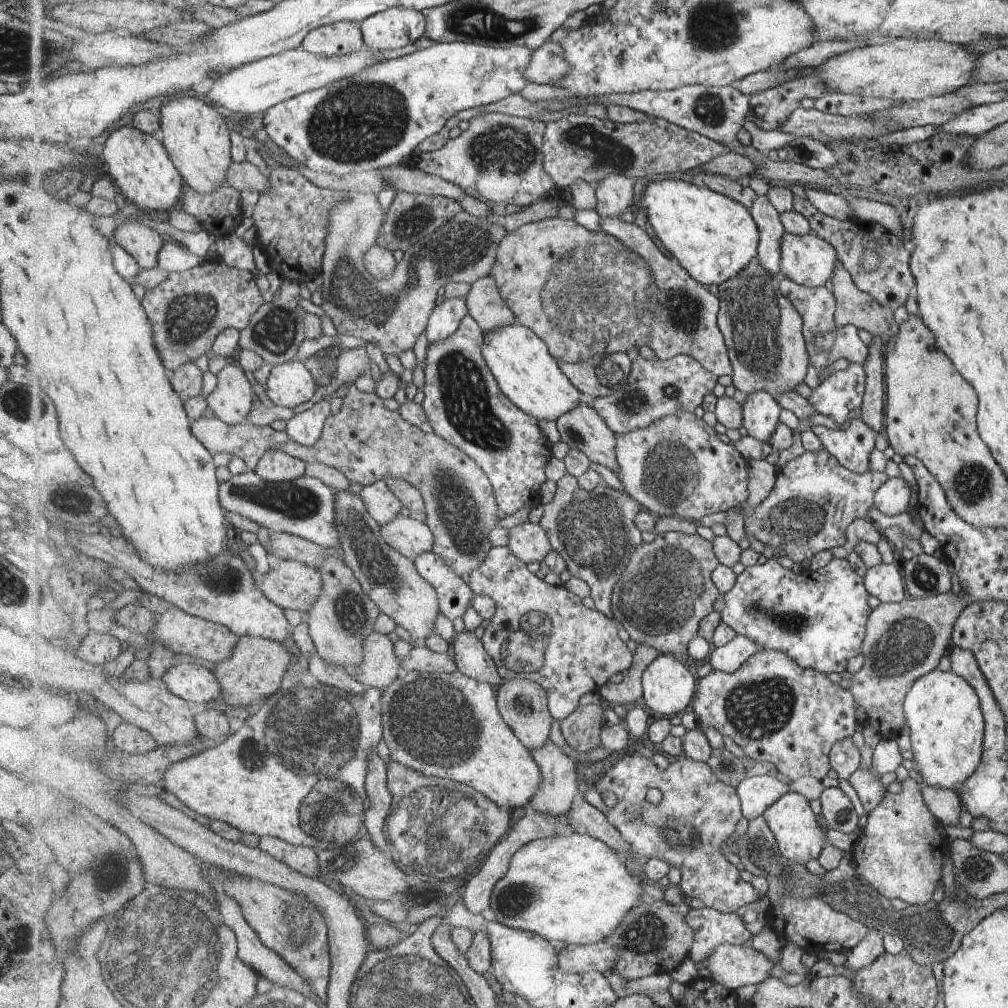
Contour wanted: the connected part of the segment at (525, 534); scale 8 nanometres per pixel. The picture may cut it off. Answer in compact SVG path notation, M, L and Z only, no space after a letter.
M522 523L511 529L509 547L527 564L541 562L552 551L552 544L546 529L540 523Z

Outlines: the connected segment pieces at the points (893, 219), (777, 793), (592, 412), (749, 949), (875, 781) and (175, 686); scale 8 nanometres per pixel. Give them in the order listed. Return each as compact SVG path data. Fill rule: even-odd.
M852 196L846 197L851 204L855 218L867 223L881 224L887 232L899 239L906 239L906 232L899 224L899 214L889 204Z
M759 775L743 780L738 786L743 814L747 821L757 820L785 794L791 792L791 783L785 784L774 776Z
M579 402L577 408L559 416L556 424L561 440L566 442L570 448L576 448L583 452L590 462L601 464L613 472L620 470L616 451L618 435L609 428L606 420L597 412L595 407Z
M751 943L741 945L723 944L715 948L715 954L704 964L712 979L727 988L737 990L747 984L761 984L771 978L769 972L775 962Z
M873 764L868 769L859 767L849 778L848 782L856 791L867 814L883 800L883 792L886 788L882 785L880 778L881 776L875 776Z
M177 664L162 676L169 690L186 701L207 703L222 698L222 681L209 668L199 664Z

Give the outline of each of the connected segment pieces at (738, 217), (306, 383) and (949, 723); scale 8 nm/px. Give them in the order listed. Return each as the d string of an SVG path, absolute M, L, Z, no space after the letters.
M664 179L656 180L648 184L643 193L643 203L645 216L650 222L650 225L654 229L656 236L662 242L662 245L682 264L683 268L687 269L687 272L701 282L701 284L707 286L713 286L716 284L719 288L727 280L735 278L744 268L747 268L755 256L758 256L758 248L760 243L760 230L758 224L755 222L754 216L751 214L750 209L746 205L741 204L741 202L732 200L731 197L725 196L723 193L717 192L707 185L697 186L697 184L692 184L691 182L685 182L681 179Z
M295 360L274 367L265 391L275 405L295 408L309 402L318 385L306 363Z
M935 669L914 682L907 691L904 712L911 754L921 780L927 786L956 790L981 762L981 732L983 718L974 688L955 673Z

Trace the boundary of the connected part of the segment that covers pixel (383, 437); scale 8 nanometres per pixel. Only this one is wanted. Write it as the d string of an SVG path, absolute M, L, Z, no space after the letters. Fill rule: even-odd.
M354 382L346 384L341 410L329 416L322 432L329 452L341 454L341 464L331 464L351 484L371 485L391 476L405 478L417 487L426 502L427 523L435 536L434 551L445 560L447 566L463 580L470 582L471 574L486 563L493 550L489 534L498 527L495 492L485 470L466 452L447 442L437 434L425 433L421 428L403 418L402 413L389 411L377 392L357 390ZM349 448L349 454L345 454ZM387 470L387 477L385 476Z

